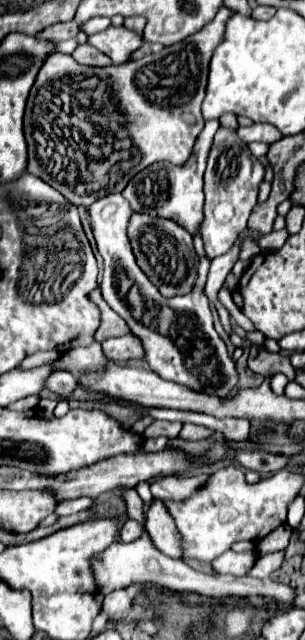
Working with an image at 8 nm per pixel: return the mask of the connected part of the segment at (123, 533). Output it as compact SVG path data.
M127 519L127 521L125 521L125 525L123 525L123 529L119 531L119 541L123 541L123 543L129 543L129 541L133 541L135 537L139 537L139 533L141 533L141 529L139 529L139 523L137 523L137 521L131 521L131 519Z

